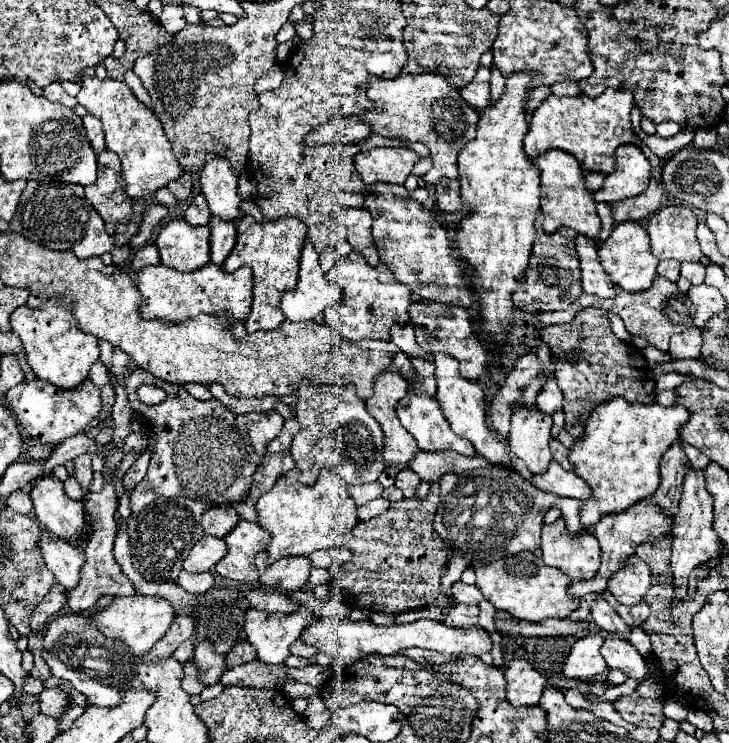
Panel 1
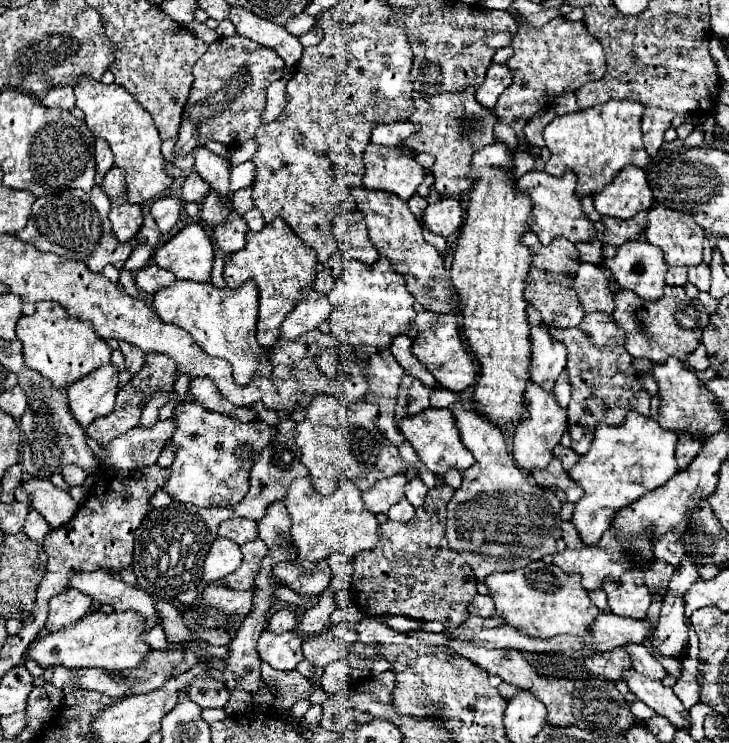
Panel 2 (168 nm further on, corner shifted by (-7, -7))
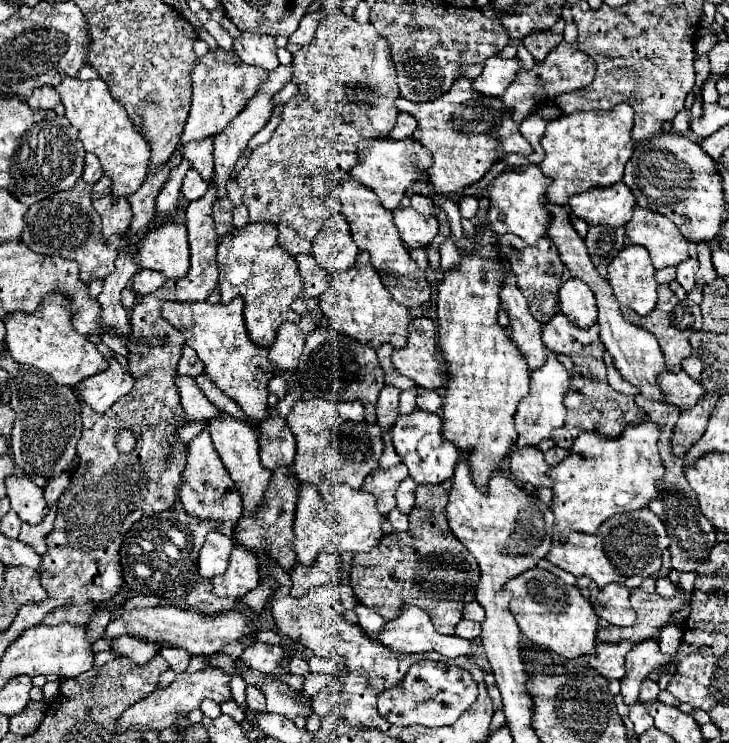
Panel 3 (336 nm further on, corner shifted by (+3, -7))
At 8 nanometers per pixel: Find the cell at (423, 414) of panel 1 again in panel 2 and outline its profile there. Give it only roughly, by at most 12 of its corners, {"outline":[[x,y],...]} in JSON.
{"outline":[[448,408],[400,420],[430,472],[474,464]]}

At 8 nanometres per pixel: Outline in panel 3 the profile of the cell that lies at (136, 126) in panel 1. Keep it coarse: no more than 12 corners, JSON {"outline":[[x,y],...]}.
{"outline":[[100,78],[54,90],[114,198],[146,180],[150,146]]}

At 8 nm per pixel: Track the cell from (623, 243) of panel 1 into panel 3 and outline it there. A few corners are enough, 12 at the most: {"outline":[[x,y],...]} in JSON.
{"outline":[[624,248],[608,268],[620,306],[646,316],[656,306],[650,254]]}

